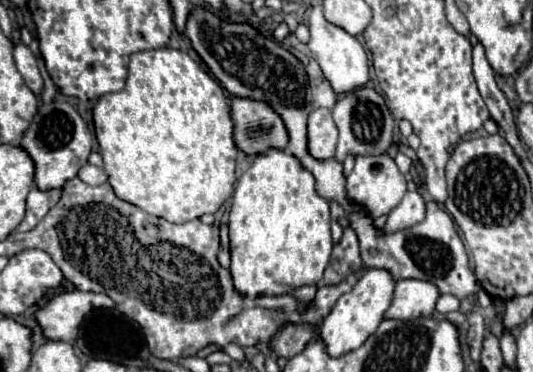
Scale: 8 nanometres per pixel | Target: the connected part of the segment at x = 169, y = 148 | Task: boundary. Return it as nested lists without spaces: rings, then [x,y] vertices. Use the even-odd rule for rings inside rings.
[[[171,47],[133,53],[125,87],[119,93],[103,95],[95,103],[93,125],[105,163],[103,169],[115,195],[151,215],[169,223],[185,223],[205,213],[215,213],[233,195],[237,147],[233,147],[233,121],[229,119],[227,98],[219,82],[187,53]]]

